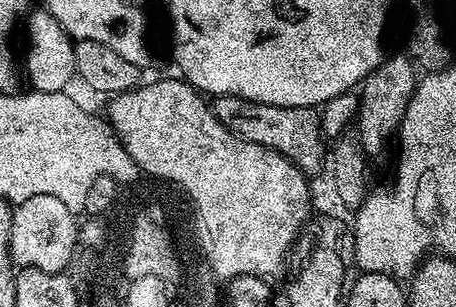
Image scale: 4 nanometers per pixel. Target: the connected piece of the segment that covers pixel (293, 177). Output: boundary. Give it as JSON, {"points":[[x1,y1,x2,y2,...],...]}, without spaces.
{"points":[[174,77,154,81,151,85,142,83,127,93,117,94,111,100,114,102,110,105,108,124,128,155,132,155,139,170,166,174,166,177,174,177,193,190,206,225,215,239,213,258,216,278,256,276,273,279,281,269,283,272,294,240,312,217,307,174,302,173,284,155,240,139,228,127,224,127,224,123,215,119,213,108,199,90,189,81]]}

